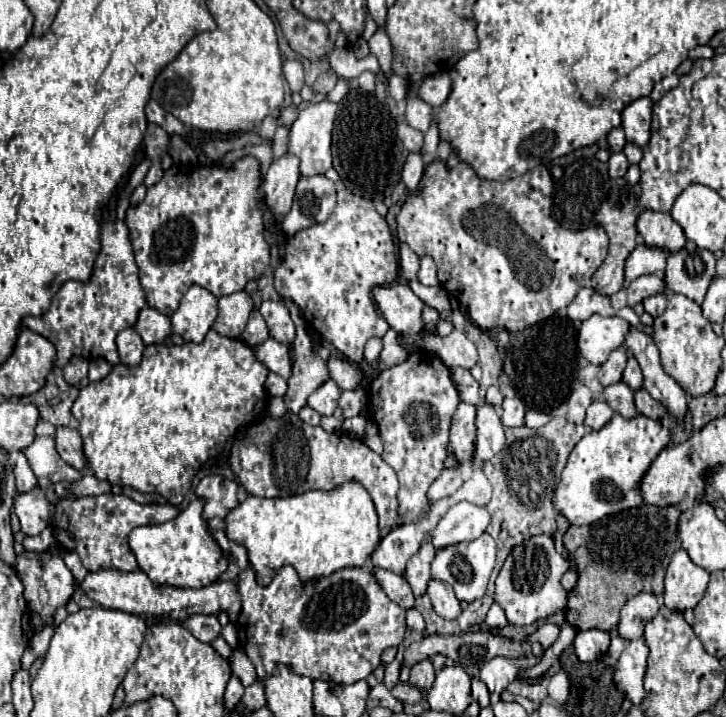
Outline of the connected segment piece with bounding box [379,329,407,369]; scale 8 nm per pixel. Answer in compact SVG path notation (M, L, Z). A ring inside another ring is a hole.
M389 329L385 333L385 337L383 337L383 351L381 351L381 359L379 359L381 369L387 369L387 367L391 367L391 365L401 363L401 361L407 359L407 351L403 351L397 345L395 339L397 339L397 333L393 329Z

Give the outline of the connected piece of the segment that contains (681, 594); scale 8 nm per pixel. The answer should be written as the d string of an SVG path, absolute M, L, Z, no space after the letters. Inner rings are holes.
M677 549L665 575L665 605L675 611L693 609L701 601L707 583L709 573L695 565L685 549Z

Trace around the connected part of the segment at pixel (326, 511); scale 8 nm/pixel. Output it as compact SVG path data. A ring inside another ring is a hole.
M347 481L333 491L305 491L285 499L247 497L225 517L227 537L245 545L257 581L267 585L281 565L293 565L303 581L327 577L345 567L363 567L381 543L375 505L359 481Z

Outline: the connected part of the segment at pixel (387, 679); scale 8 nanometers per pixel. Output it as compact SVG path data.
M399 645L397 648L397 654L394 661L386 666L384 671L384 684L391 690L395 684L399 681L400 670L402 662L404 659L405 647L404 645Z

